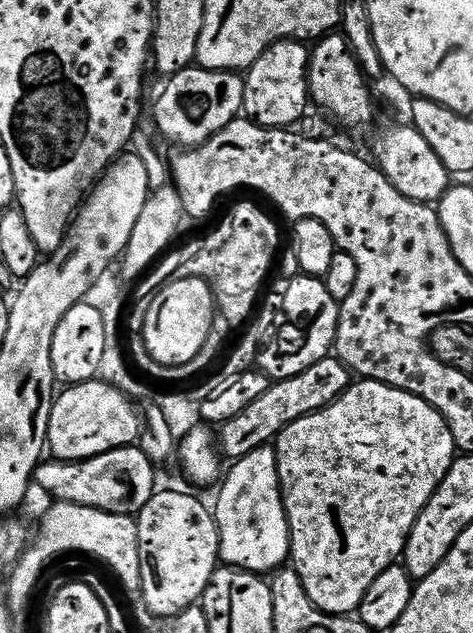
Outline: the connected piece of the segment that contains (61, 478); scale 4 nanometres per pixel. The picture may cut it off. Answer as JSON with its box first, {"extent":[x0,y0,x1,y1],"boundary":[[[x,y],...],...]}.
{"extent":[35,446,156,516],"boundary":[[[138,446],[117,448],[94,459],[78,462],[48,460],[35,471],[35,483],[42,486],[57,503],[98,509],[101,512],[116,513],[120,516],[137,515],[156,491],[154,466],[147,460]]]}

